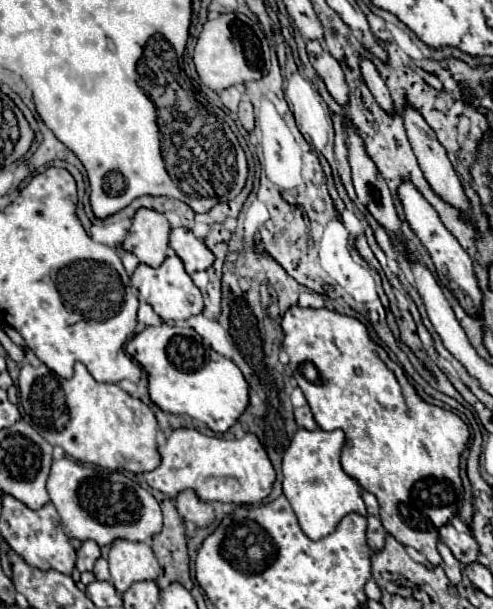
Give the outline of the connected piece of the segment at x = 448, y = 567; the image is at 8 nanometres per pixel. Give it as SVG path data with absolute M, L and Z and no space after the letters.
M438 543L438 551L440 551L442 559L444 559L442 569L444 569L446 577L450 579L452 585L458 585L458 583L462 581L462 563L454 559L454 555L450 553L450 549L448 549L444 543Z

